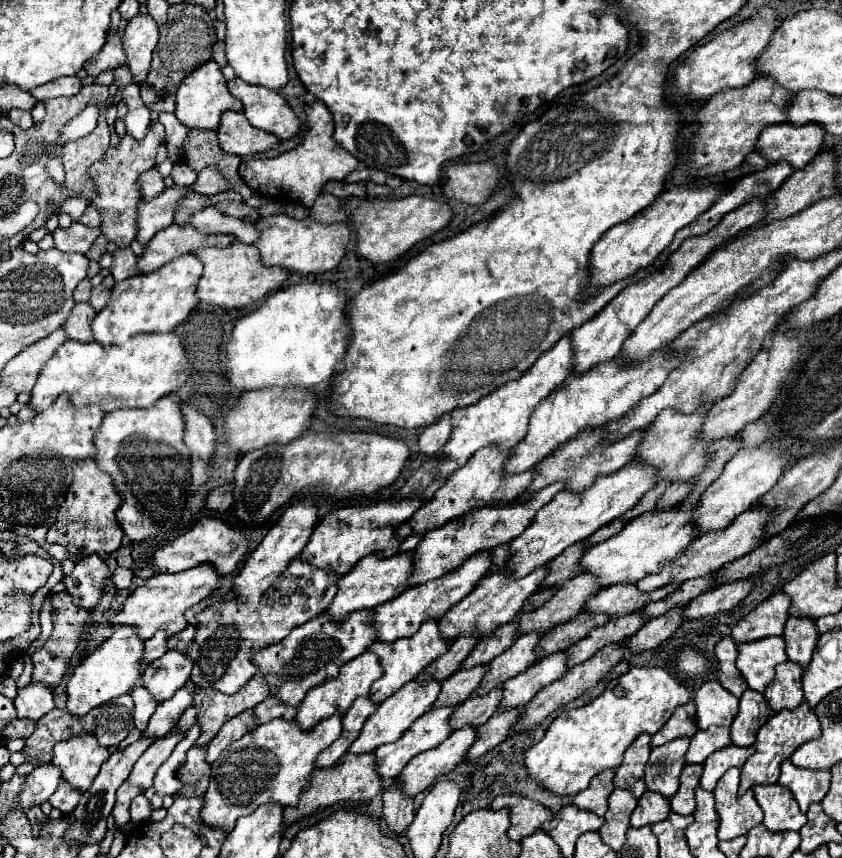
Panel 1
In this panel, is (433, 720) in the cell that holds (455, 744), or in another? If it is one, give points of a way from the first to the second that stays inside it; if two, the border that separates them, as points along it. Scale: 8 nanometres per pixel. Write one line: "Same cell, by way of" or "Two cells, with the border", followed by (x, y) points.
Two cells, with the border (398, 778), (403, 768), (415, 756), (442, 744), (443, 740), (446, 740), (453, 730)

